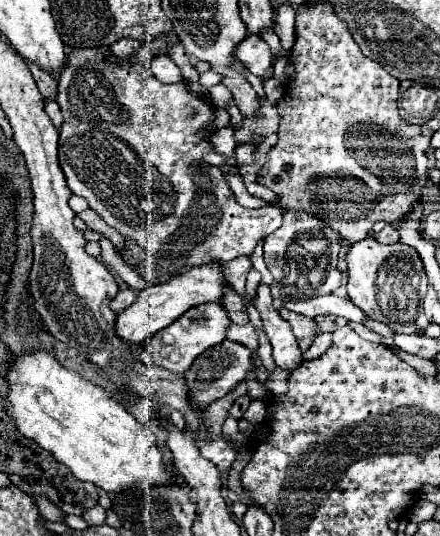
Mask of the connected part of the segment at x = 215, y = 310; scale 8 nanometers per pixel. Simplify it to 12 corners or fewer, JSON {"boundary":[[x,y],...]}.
{"boundary":[[219,300],[199,304],[147,342],[141,360],[183,374],[225,340]]}

